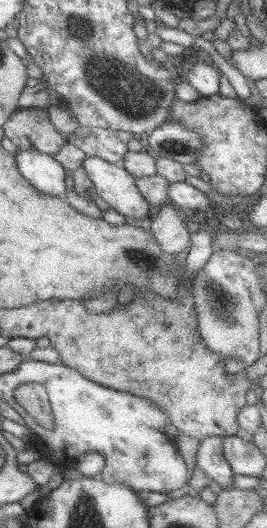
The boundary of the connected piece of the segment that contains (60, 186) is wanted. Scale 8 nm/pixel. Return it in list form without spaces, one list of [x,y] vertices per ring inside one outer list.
[[[19,149],[16,156],[23,175],[25,175],[35,187],[38,187],[46,194],[54,195],[68,201],[68,195],[71,188],[67,184],[70,182],[70,178],[69,173],[67,173],[68,168],[64,166],[64,163],[61,163],[61,160],[58,160],[50,153],[39,150]]]

